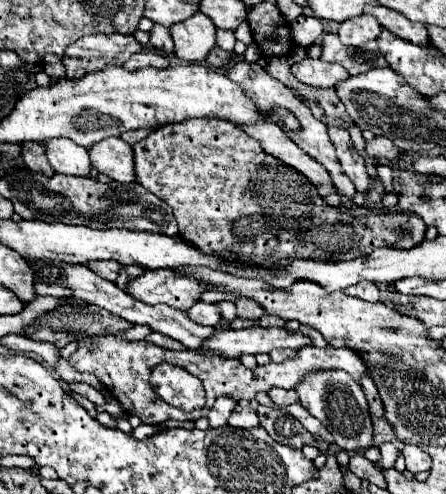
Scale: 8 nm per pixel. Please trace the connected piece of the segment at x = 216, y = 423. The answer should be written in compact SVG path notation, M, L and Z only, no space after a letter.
M222 396L222 400L216 400L214 406L210 408L208 416L206 416L210 428L220 428L220 426L224 426L224 424L228 422L230 412L234 410L234 406L236 406L236 402L234 402L234 400L226 400L226 396Z

